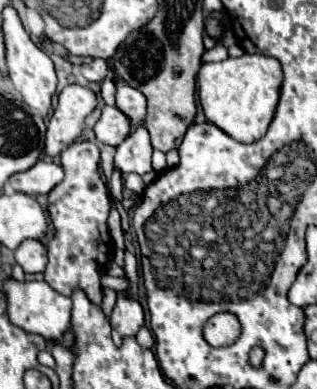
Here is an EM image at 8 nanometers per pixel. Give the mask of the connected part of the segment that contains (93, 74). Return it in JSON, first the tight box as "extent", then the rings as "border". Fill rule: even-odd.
{"extent":[81,58,109,82],"border":[[[95,58],[91,64],[81,66],[81,70],[89,82],[101,82],[109,74],[109,64],[103,58]]]}

